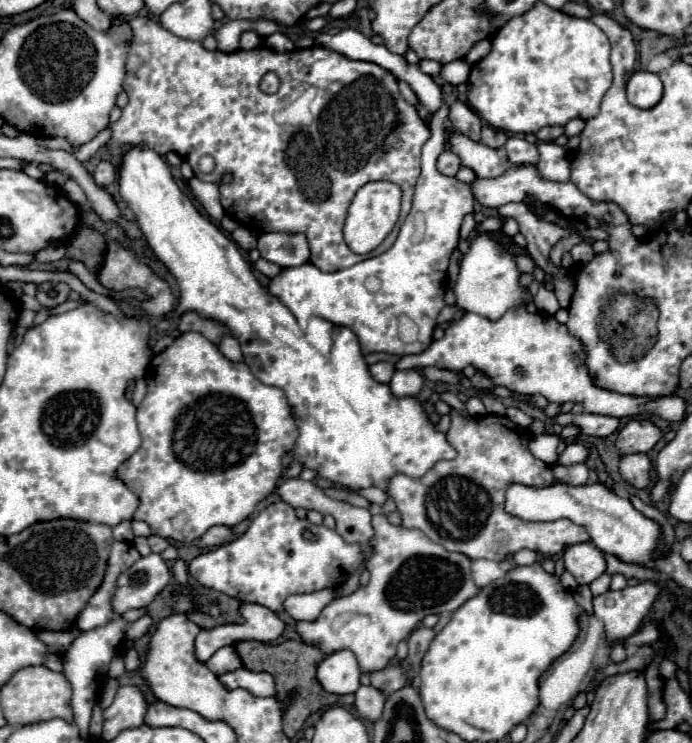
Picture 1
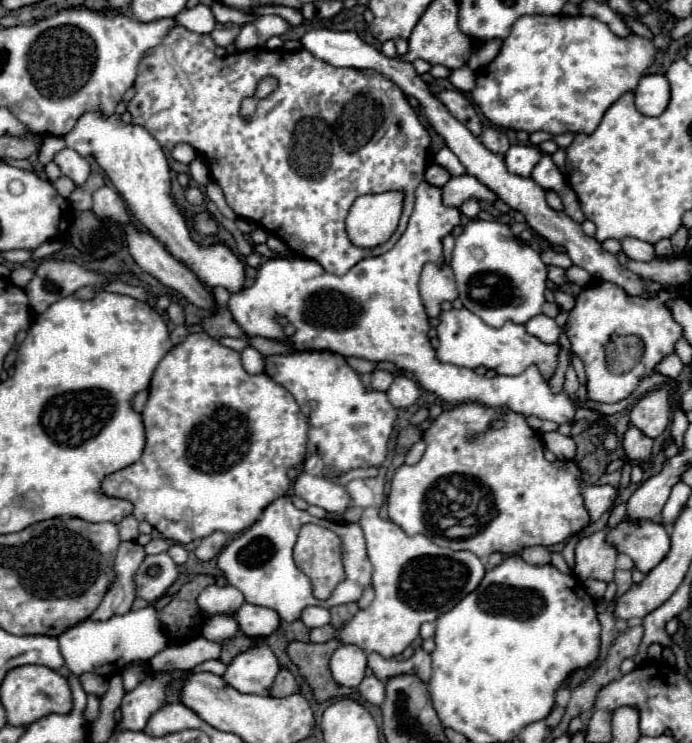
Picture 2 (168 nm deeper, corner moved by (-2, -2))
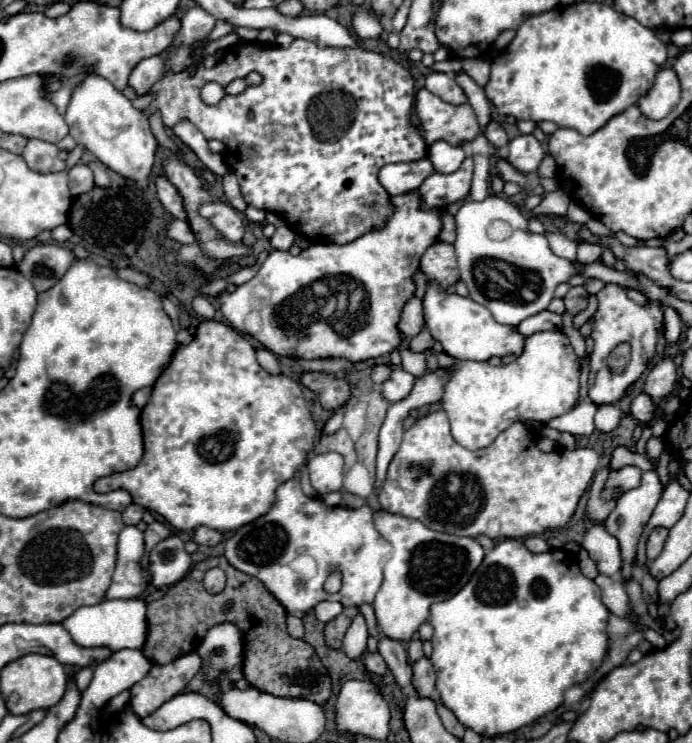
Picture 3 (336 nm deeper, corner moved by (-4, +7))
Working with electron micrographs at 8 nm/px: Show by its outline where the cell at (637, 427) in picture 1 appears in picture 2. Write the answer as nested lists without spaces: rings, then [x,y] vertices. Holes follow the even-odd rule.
[[[654,391],[640,399],[630,411],[630,425],[646,433],[646,437],[656,439],[664,433],[670,421],[670,403],[666,391]]]

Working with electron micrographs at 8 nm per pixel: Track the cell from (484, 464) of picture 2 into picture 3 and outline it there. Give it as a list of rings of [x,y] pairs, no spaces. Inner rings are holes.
[[[438,410],[438,412],[432,412],[424,418],[420,418],[410,430],[404,432],[404,440],[398,448],[398,452],[394,454],[390,466],[388,466],[388,474],[386,474],[386,482],[384,482],[384,488],[380,492],[380,508],[384,512],[392,512],[392,514],[402,514],[402,516],[408,516],[408,518],[414,518],[414,520],[420,520],[424,522],[428,528],[432,530],[438,530],[438,532],[446,532],[446,534],[456,534],[456,536],[470,536],[470,538],[476,538],[480,534],[488,536],[488,538],[524,538],[524,536],[530,536],[530,534],[542,534],[546,530],[552,530],[552,528],[562,528],[570,522],[574,510],[576,510],[576,504],[580,500],[580,496],[584,494],[584,490],[588,488],[588,484],[592,482],[592,476],[596,472],[596,466],[598,466],[598,454],[592,450],[592,448],[576,448],[576,450],[566,450],[566,448],[556,448],[554,452],[540,452],[536,448],[536,440],[532,436],[532,432],[526,430],[526,426],[522,422],[516,422],[512,424],[508,430],[504,430],[488,448],[484,450],[466,450],[464,446],[460,446],[452,436],[450,436],[450,424],[448,424],[448,416],[444,410]]]

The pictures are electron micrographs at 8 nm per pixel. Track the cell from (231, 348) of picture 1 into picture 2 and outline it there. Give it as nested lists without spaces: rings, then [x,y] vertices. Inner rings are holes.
[[[246,347],[242,353],[240,353],[240,359],[242,359],[242,365],[248,373],[262,373],[264,371],[264,357],[262,353],[258,353],[256,349],[252,347]]]

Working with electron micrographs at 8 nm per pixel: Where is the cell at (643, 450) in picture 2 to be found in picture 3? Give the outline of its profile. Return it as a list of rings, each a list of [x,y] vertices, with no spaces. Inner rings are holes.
[[[638,394],[634,400],[632,400],[632,416],[634,416],[634,420],[638,420],[638,422],[642,422],[642,424],[648,424],[652,418],[654,418],[654,402],[652,402],[652,398],[648,396],[648,394]]]

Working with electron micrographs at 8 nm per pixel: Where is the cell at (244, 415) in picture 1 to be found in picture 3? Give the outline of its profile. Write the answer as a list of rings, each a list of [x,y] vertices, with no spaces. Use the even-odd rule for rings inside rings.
[[[204,320],[190,344],[178,346],[172,362],[154,384],[150,402],[140,414],[144,458],[134,470],[96,480],[96,492],[124,488],[132,500],[164,516],[176,530],[208,526],[218,532],[238,530],[264,516],[274,504],[276,488],[294,478],[314,448],[316,424],[298,382],[268,374],[256,360],[256,348],[232,326]]]

